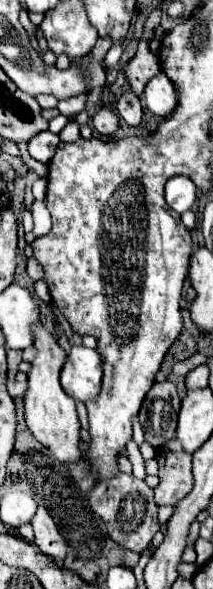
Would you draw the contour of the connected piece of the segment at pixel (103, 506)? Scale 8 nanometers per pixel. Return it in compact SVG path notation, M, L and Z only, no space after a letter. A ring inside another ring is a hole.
M118 473L108 481L98 481L90 493L92 511L104 521L108 535L114 543L124 549L140 553L148 547L152 537L160 531L158 523L158 505L154 503L154 491L146 485L146 481L134 477L132 473Z

